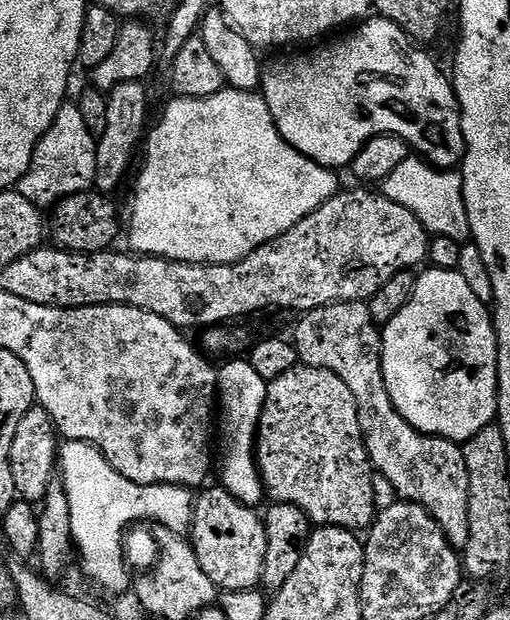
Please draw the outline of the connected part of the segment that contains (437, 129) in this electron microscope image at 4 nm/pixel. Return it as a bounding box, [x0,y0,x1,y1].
[261,17,467,169]

